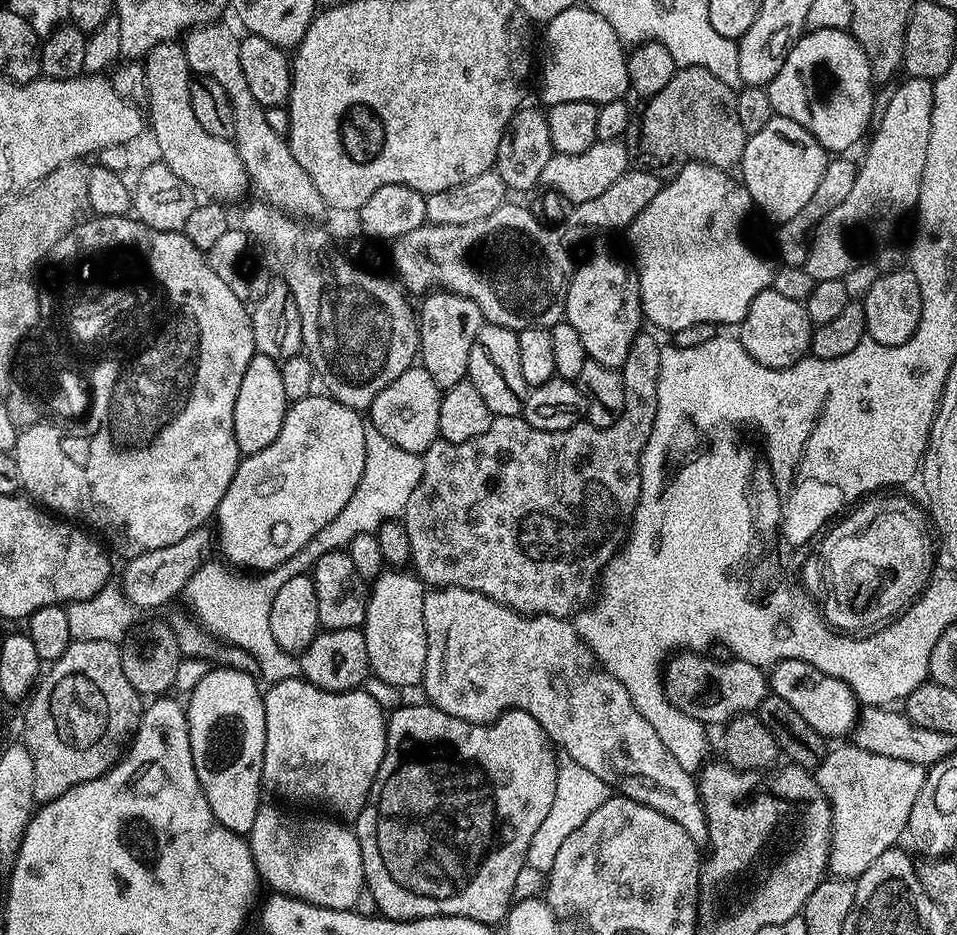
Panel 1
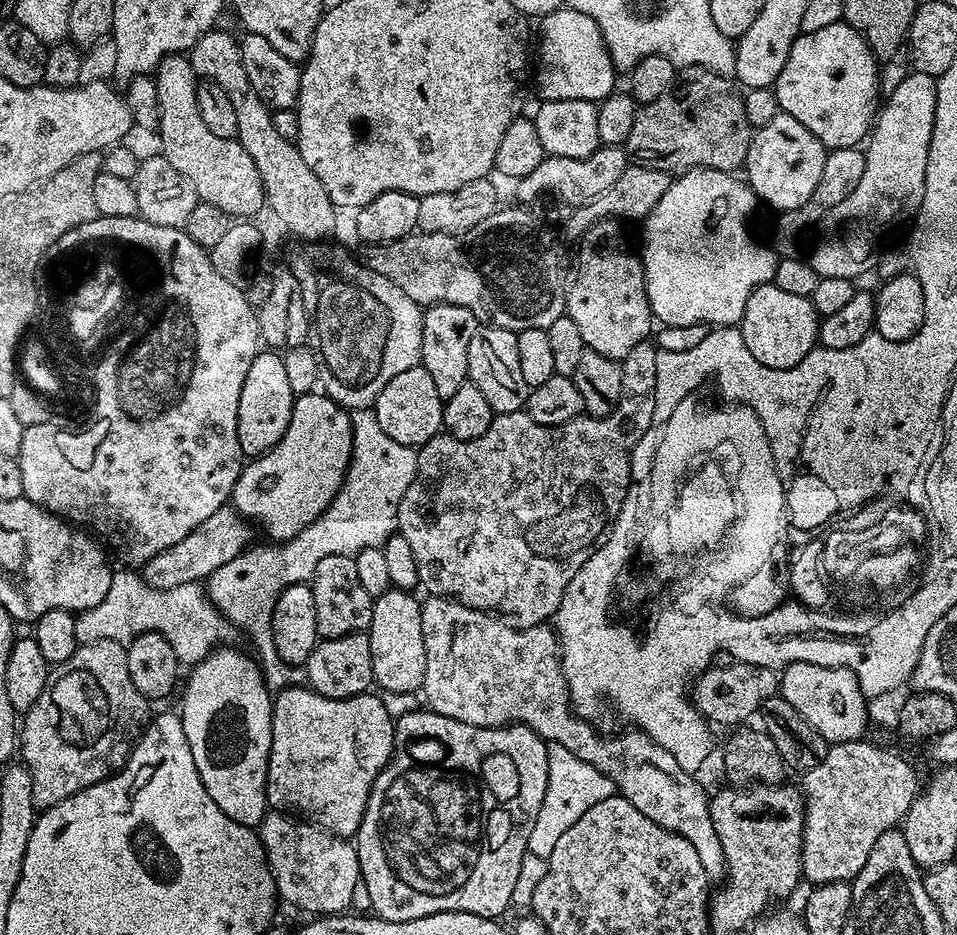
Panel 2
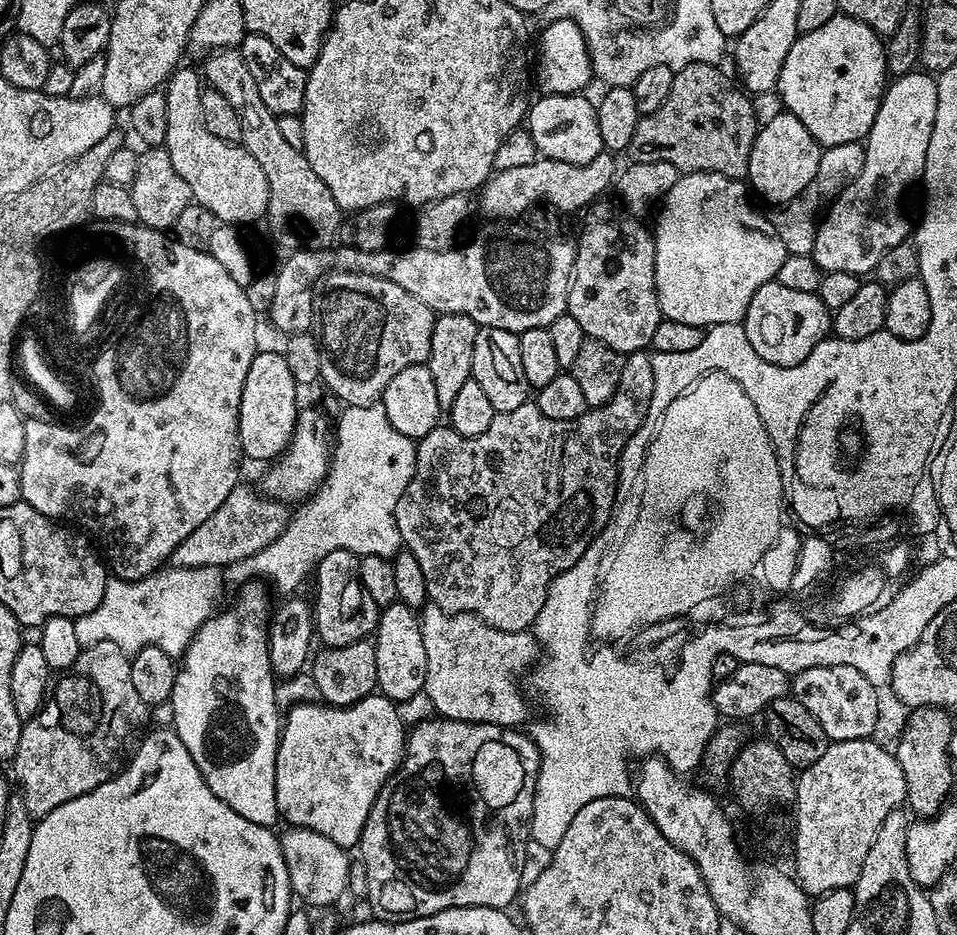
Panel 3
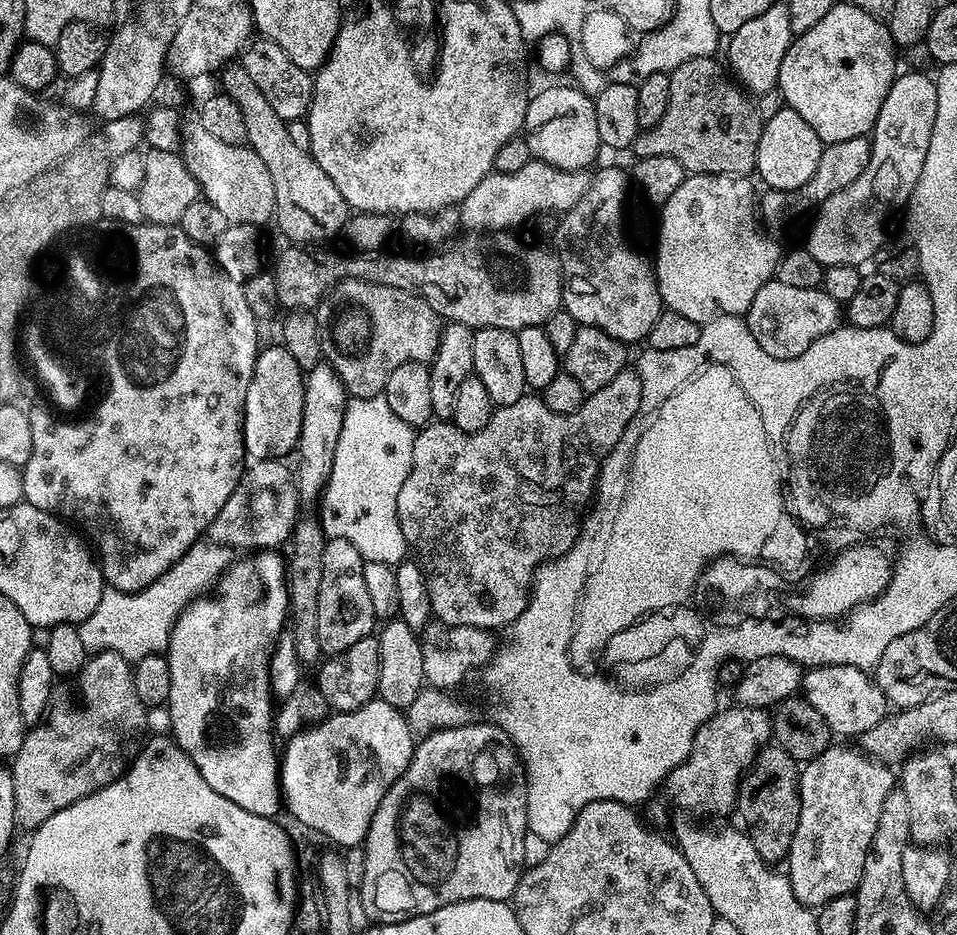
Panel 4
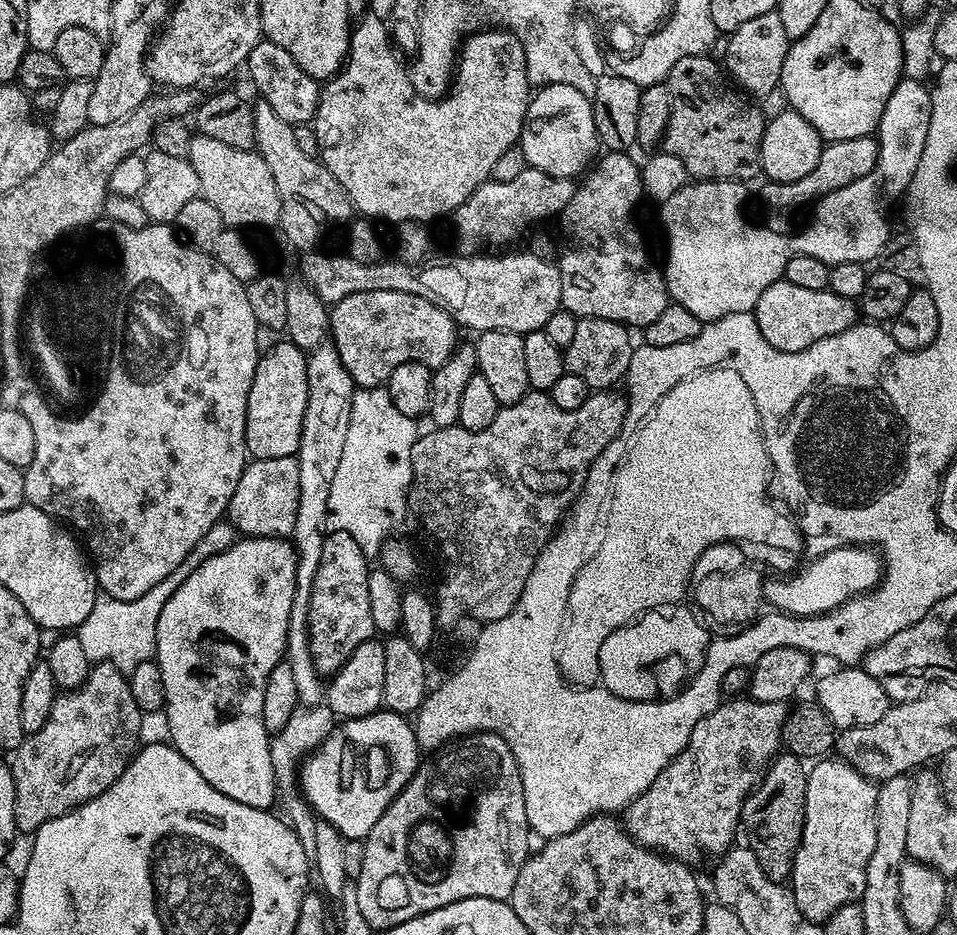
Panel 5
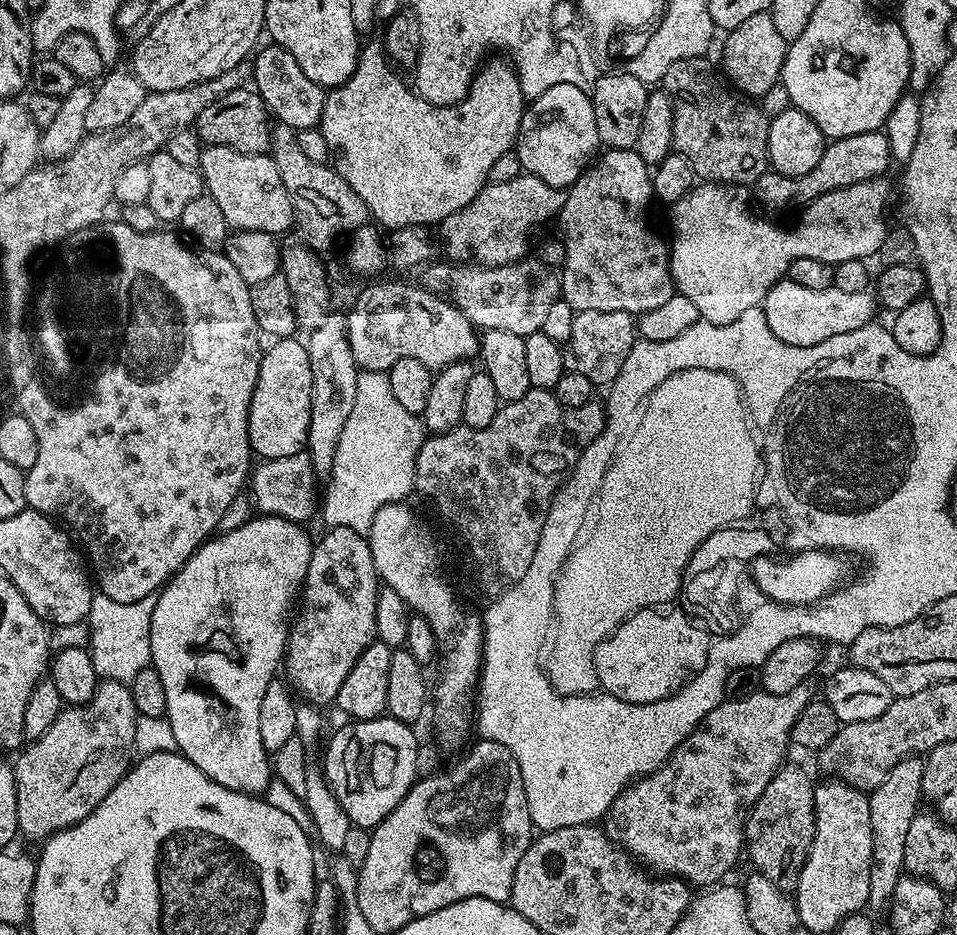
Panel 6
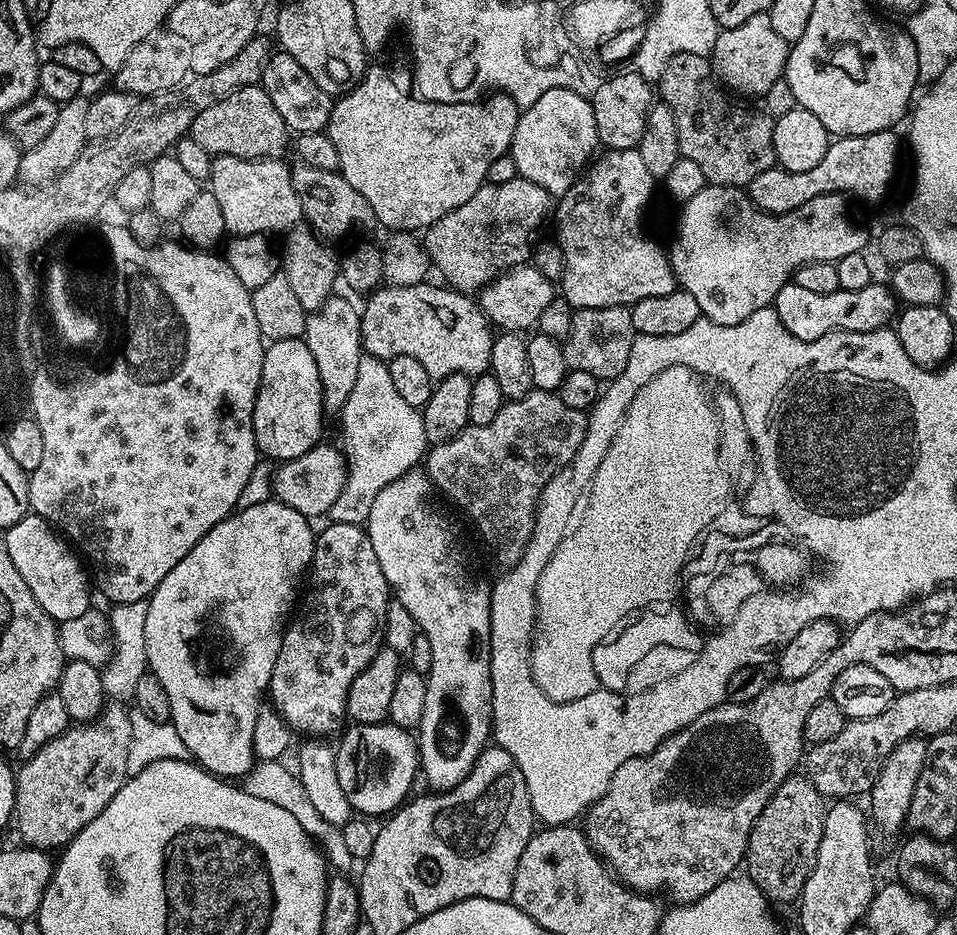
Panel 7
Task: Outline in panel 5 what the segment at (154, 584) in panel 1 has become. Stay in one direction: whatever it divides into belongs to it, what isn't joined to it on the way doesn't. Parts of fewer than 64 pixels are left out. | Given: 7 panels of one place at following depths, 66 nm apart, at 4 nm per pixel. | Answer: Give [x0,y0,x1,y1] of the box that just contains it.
[227,456,298,537]

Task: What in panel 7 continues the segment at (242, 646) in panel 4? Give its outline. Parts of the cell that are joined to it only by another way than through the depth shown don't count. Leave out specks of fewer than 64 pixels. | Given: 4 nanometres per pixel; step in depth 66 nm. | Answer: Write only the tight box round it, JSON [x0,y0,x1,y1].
[144,498,317,778]

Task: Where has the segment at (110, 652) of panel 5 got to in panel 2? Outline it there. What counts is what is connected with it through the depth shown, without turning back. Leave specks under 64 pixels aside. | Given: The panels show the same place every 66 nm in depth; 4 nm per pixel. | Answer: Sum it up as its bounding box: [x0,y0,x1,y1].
[75,571,230,666]

